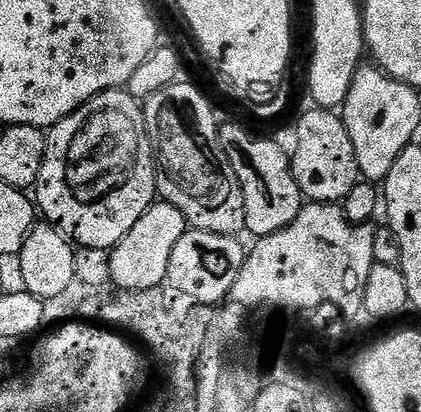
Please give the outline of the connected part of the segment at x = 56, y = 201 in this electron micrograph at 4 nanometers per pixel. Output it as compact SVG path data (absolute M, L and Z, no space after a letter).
M114 90L104 92L95 98L91 98L79 110L72 112L67 118L63 118L59 123L54 124L48 129L45 137L45 153L43 154L43 166L39 170L39 178L35 185L35 208L38 213L43 215L44 223L49 224L55 230L59 230L59 234L66 236L70 244L77 248L103 248L111 250L124 238L131 230L131 226L135 226L135 222L139 222L139 218L143 218L143 214L158 199L157 195L157 170L153 158L153 151L149 145L147 138L147 130L145 129L145 113L142 105L127 90Z

